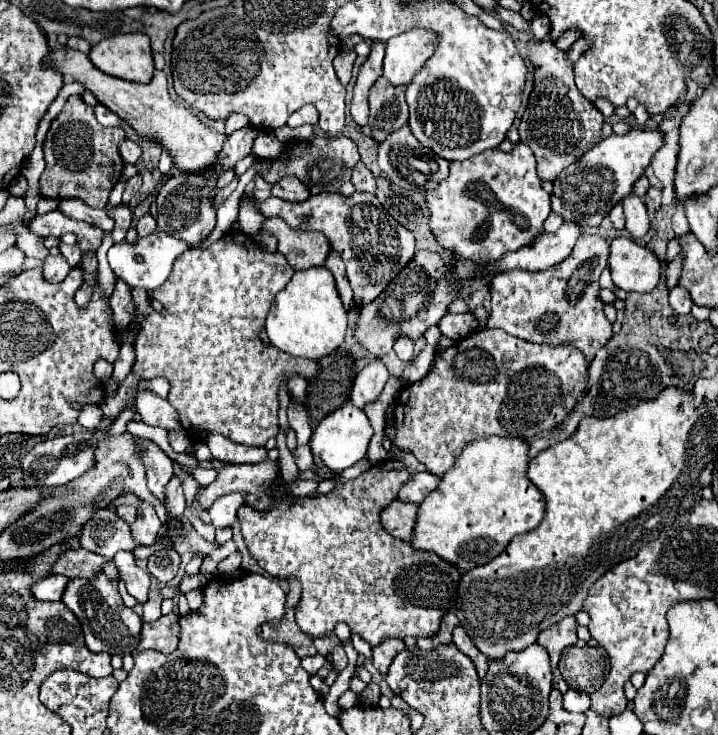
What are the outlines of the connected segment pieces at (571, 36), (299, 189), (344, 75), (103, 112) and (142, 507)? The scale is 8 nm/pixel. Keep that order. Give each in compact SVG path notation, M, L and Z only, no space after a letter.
M570 29L566 31L562 37L560 37L555 45L561 51L566 51L570 46L576 42L582 36L581 32L578 29Z
M282 177L272 187L272 195L284 201L306 201L310 197L310 191L296 177Z
M342 47L342 51L334 59L334 69L336 69L336 75L342 81L342 85L348 85L348 81L350 81L354 59L356 59L356 51L348 49L348 47Z
M96 105L94 115L102 127L120 127L122 125L122 121L114 113L110 113L104 105Z
M138 501L136 521L130 525L132 537L138 545L154 545L158 541L158 529L162 527L160 517L156 515L154 505L148 501Z

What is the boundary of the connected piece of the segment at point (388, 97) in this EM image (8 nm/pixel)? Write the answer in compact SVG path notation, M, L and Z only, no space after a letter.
M380 77L370 89L370 121L374 141L382 141L386 133L400 129L408 123L408 105L404 99L406 85L392 85L386 77Z

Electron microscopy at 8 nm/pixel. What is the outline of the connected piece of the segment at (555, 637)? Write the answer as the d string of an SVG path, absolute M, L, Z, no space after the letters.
M566 617L562 619L558 625L552 625L548 629L544 629L538 635L538 643L550 653L550 663L556 669L558 667L558 659L560 653L568 647L568 645L576 645L578 637L576 637L576 619L574 617Z

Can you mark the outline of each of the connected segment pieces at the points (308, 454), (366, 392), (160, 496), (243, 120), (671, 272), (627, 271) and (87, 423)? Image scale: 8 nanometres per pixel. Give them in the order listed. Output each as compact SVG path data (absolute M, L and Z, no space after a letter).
M298 445L294 450L296 465L300 471L307 470L314 465L314 459L309 445Z
M380 359L370 361L354 379L352 385L352 393L350 393L350 401L356 407L364 407L366 403L372 403L374 399L378 399L378 395L382 393L386 381L388 381L390 373L386 369L386 365Z
M136 439L136 441L138 441L138 453L142 453L142 461L146 461L148 489L160 503L164 503L164 487L174 475L172 459L156 443L148 439Z
M232 113L232 115L226 119L226 133L230 135L230 133L246 127L248 123L250 123L250 119L248 119L246 115L242 115L242 113Z
M676 255L668 265L666 265L666 279L668 279L668 287L676 287L678 283L678 277L680 277L680 271L682 271L682 261L684 261L684 255Z
M616 237L610 243L610 271L618 289L646 293L658 285L662 263L646 247L632 239Z
M86 405L86 407L80 409L78 423L80 423L84 429L98 429L100 419L102 419L102 409L100 409L98 405Z

